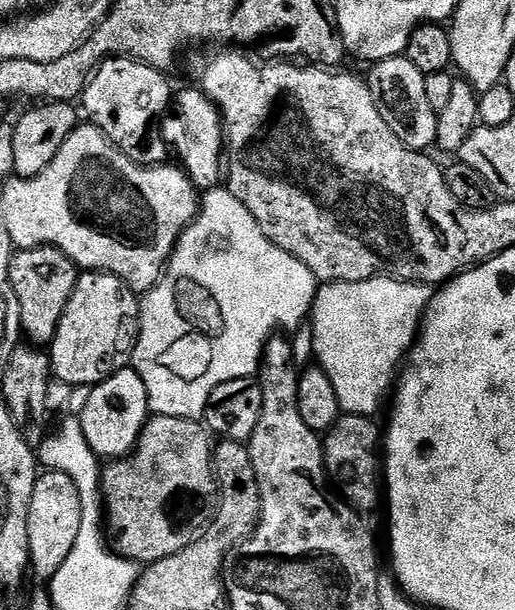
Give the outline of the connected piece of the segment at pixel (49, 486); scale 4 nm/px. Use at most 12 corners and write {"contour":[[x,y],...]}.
{"contour":[[45,470],[28,509],[30,569],[49,581],[80,533],[80,493]]}

